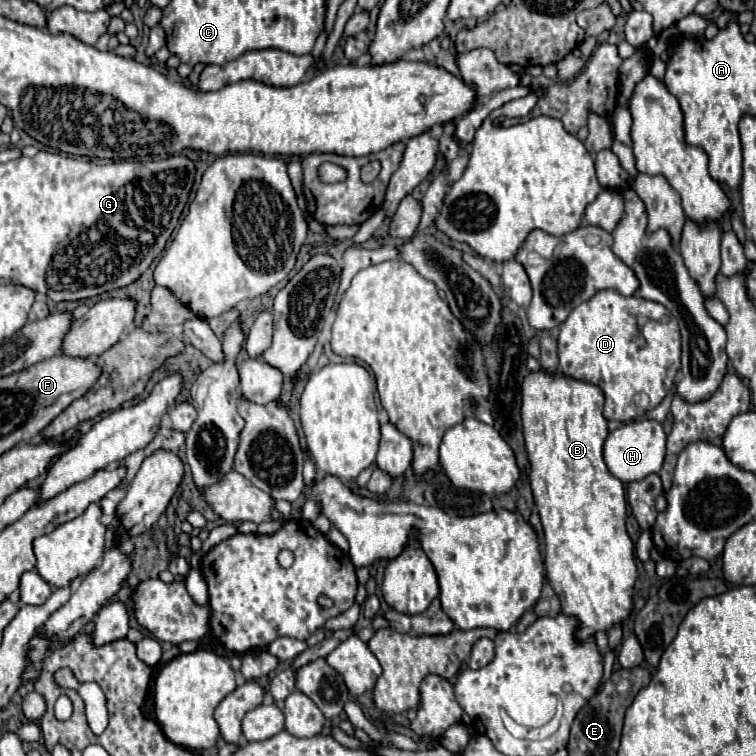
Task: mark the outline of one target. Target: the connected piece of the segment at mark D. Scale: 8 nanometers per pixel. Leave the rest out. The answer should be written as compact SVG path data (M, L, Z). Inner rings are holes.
M602 290L588 302L576 306L560 324L558 336L560 372L568 378L596 384L606 396L606 420L630 422L640 420L644 412L652 410L672 388L672 380L680 368L680 330L670 310L658 302L640 296L622 296L618 290Z

